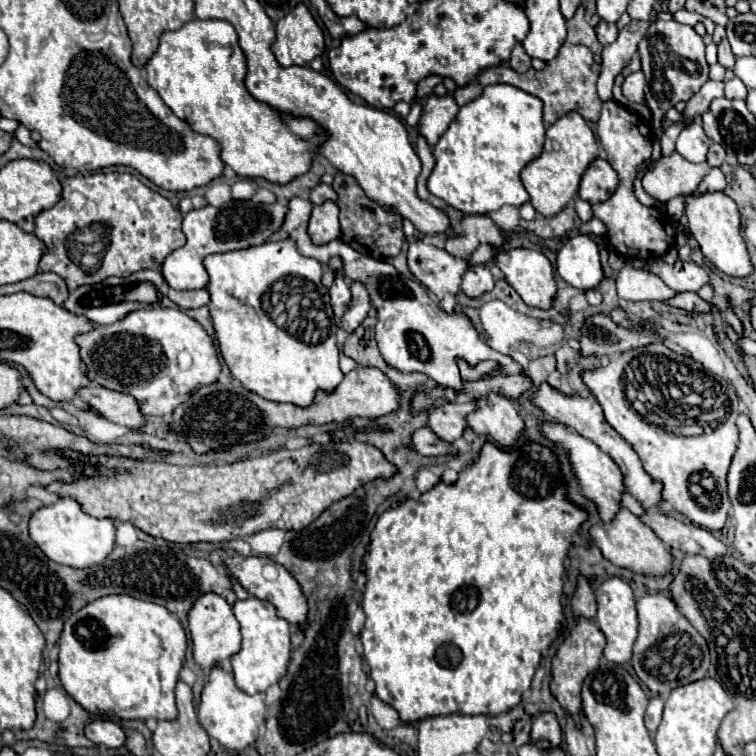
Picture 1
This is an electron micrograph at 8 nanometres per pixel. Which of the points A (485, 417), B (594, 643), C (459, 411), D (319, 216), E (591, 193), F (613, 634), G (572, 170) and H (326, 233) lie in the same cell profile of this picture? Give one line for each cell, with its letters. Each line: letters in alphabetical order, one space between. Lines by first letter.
A
B
C
D H
E
F
G

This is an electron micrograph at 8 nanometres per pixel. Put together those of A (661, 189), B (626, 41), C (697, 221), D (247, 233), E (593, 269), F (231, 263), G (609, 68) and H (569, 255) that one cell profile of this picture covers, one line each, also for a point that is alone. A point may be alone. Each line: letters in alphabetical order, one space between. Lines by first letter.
A
B G
C
D
E H
F

